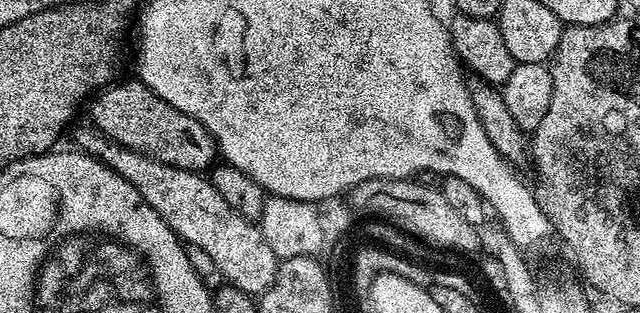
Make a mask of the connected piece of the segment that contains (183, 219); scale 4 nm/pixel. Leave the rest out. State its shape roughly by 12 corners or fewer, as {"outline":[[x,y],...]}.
{"outline":[[76,125],[74,144],[127,178],[224,281],[277,276],[260,229],[202,173]]}

